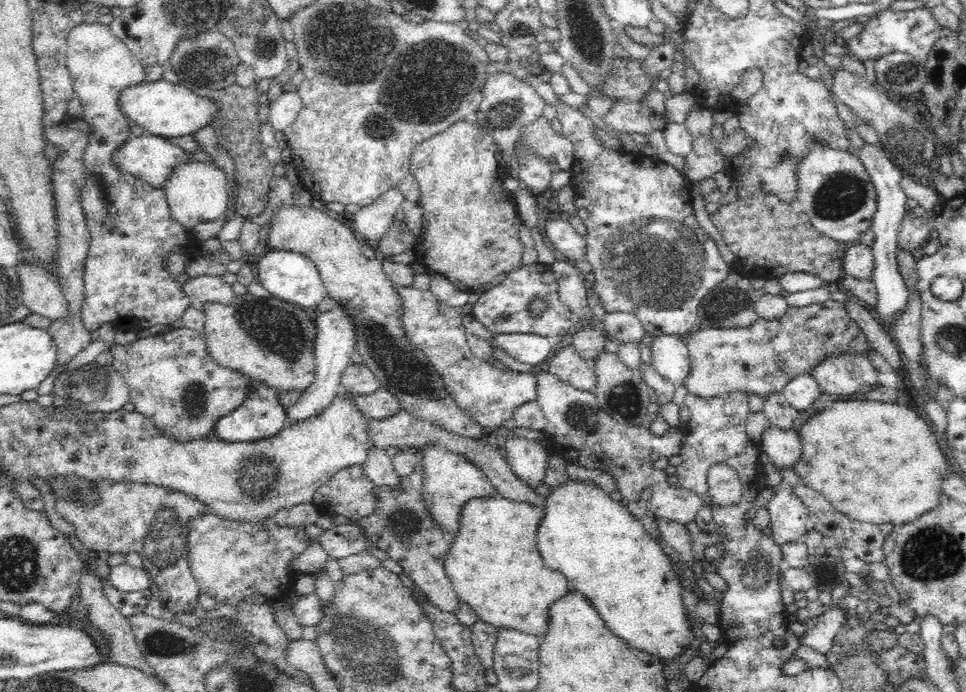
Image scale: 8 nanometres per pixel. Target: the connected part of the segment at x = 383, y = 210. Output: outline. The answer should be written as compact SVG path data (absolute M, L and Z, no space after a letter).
M392 185L383 195L372 204L360 207L360 210L348 217L352 229L358 232L362 243L376 244L395 221L394 214L400 209L405 198L398 185Z

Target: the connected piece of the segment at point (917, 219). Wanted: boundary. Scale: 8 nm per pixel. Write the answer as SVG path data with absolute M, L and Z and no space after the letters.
M920 205L908 208L897 234L899 248L911 253L915 248L918 248L922 240L931 236L933 217L930 212Z

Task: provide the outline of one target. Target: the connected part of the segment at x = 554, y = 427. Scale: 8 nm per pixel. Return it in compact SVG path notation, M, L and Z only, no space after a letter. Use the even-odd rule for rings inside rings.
M545 367L535 371L536 402L542 407L547 419L544 429L547 441L554 446L562 446L566 450L584 450L584 454L562 454L576 462L582 462L580 468L598 468L600 472L610 474L616 480L616 490L630 502L638 502L642 496L648 496L648 508L666 520L674 520L680 524L688 524L695 520L697 512L702 506L708 506L708 500L720 505L739 503L741 499L741 480L737 472L726 464L715 464L708 475L708 499L700 498L685 488L671 486L666 480L665 470L656 470L650 454L656 452L661 456L678 455L684 440L685 431L670 428L663 436L654 436L649 430L639 426L630 426L614 420L604 409L600 408L596 395L582 392L567 382L554 377ZM592 450L592 452L590 452ZM594 454L594 466L586 466L586 456Z

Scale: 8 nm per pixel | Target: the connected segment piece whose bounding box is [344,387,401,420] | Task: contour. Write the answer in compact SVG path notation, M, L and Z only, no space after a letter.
M382 387L369 395L350 391L344 393L354 401L356 407L360 408L360 411L364 412L364 415L369 419L388 419L391 418L390 416L398 414L401 409L399 396Z

